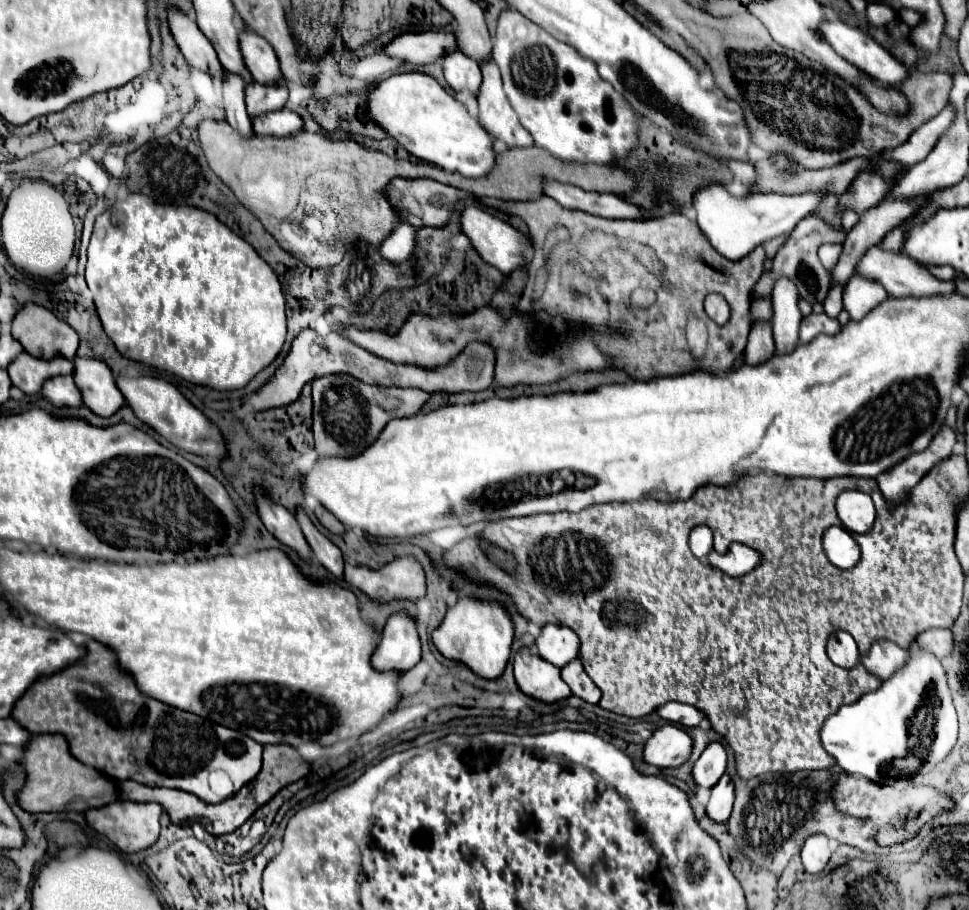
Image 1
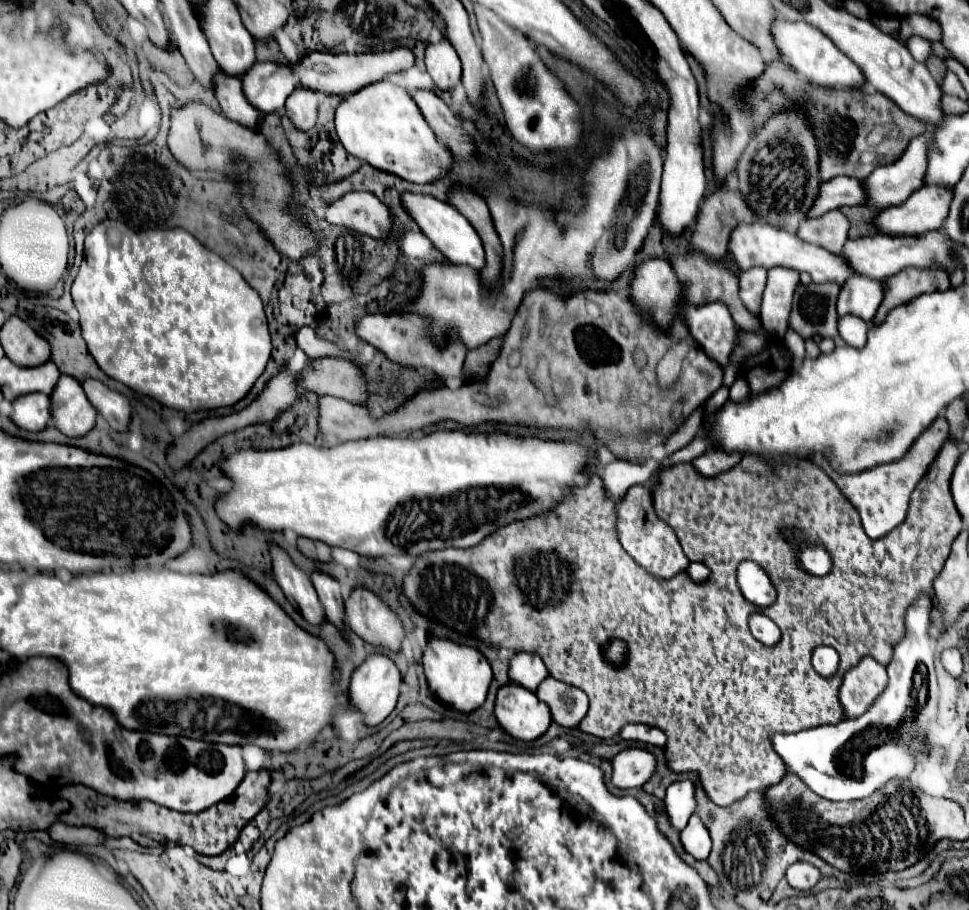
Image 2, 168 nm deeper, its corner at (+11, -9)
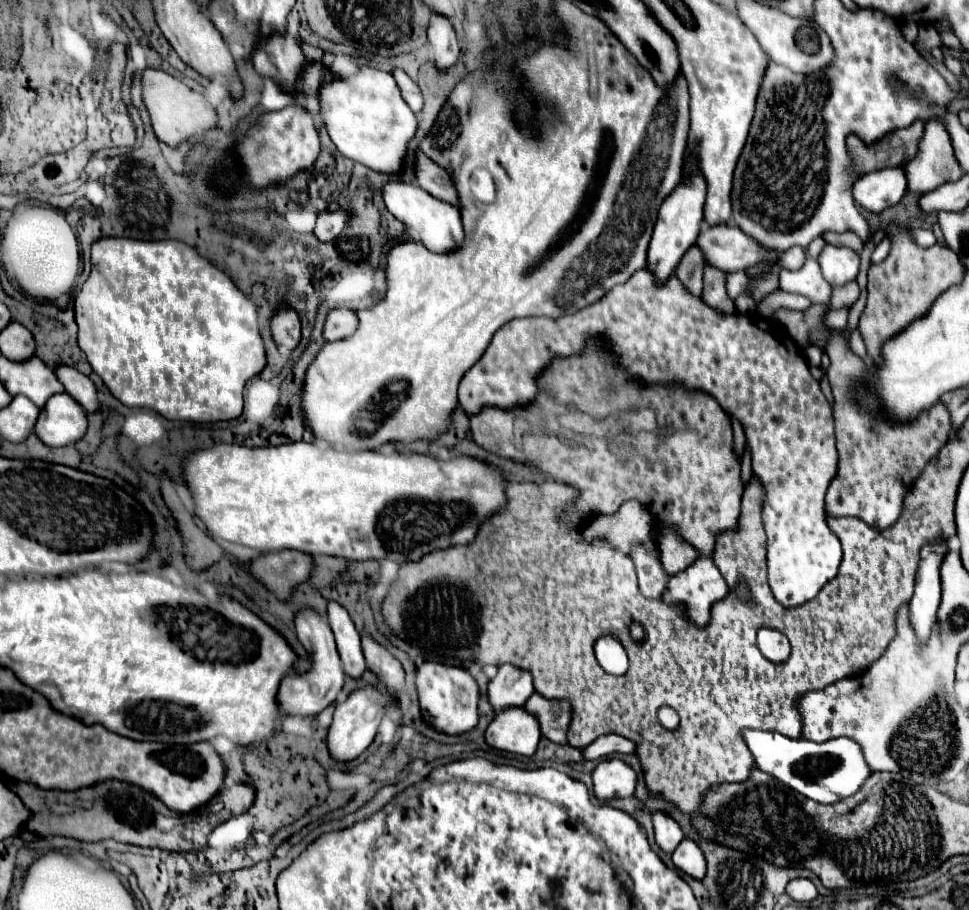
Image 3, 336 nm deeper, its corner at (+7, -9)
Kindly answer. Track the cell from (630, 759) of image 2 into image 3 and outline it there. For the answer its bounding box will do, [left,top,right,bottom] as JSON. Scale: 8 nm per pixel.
[594,759,638,801]

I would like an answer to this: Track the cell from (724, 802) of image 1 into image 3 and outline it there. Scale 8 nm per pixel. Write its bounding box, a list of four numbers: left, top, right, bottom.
[672,837,706,879]

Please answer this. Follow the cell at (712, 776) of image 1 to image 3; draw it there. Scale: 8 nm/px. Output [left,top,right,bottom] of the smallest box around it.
[654,811,684,853]

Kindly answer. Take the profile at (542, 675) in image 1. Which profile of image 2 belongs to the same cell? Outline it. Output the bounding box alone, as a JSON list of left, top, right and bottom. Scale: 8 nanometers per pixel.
[494,685,550,741]

